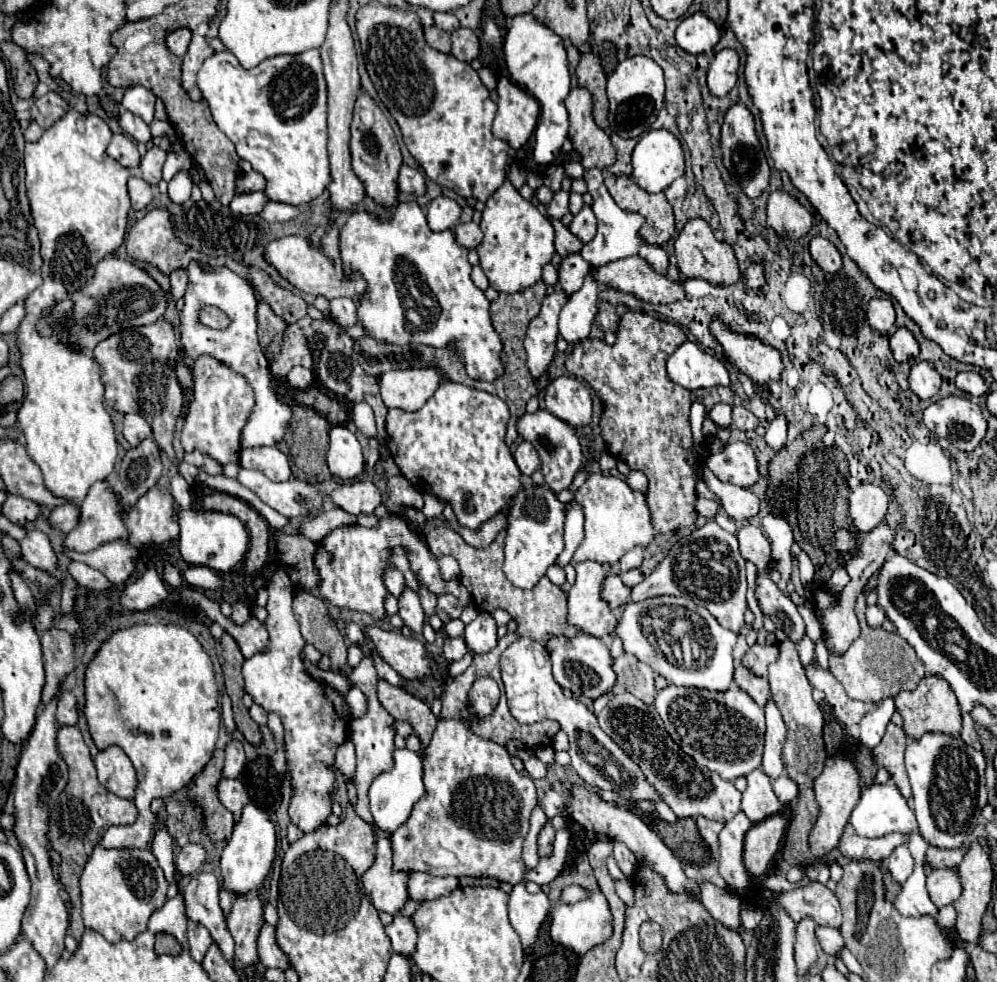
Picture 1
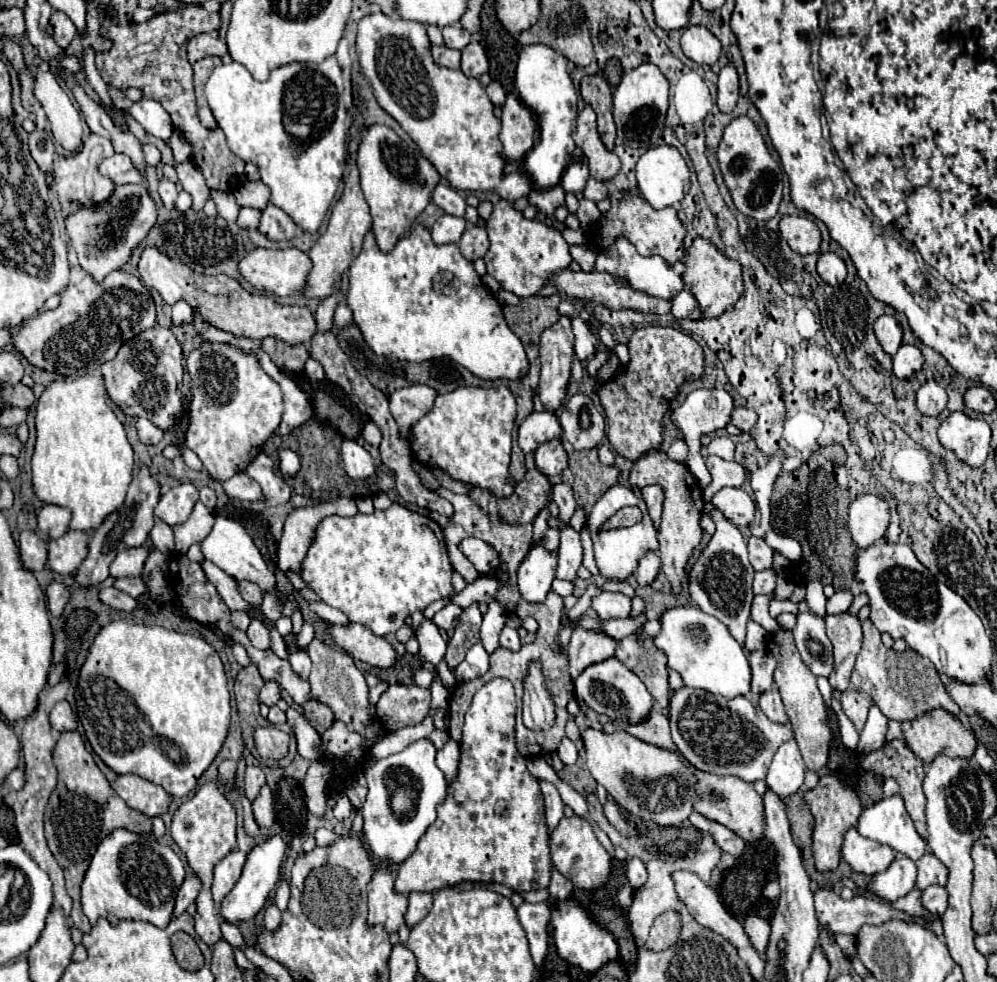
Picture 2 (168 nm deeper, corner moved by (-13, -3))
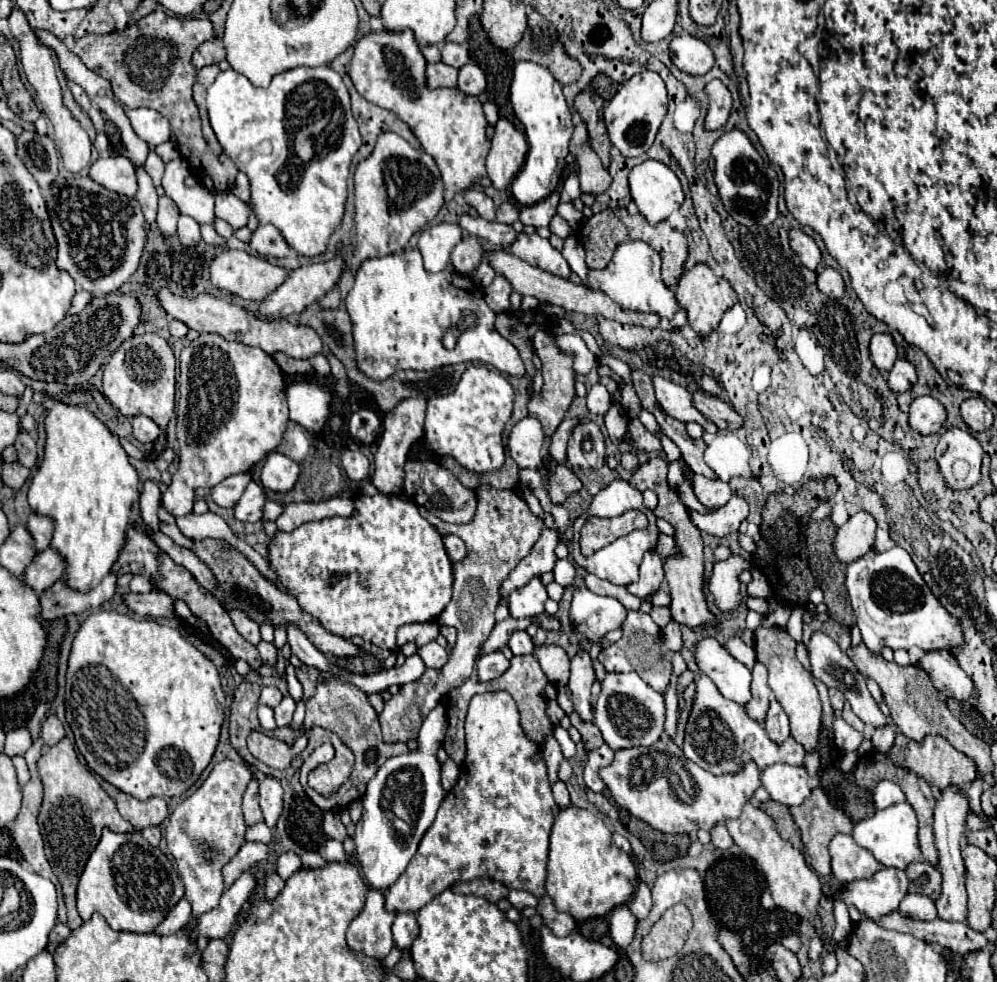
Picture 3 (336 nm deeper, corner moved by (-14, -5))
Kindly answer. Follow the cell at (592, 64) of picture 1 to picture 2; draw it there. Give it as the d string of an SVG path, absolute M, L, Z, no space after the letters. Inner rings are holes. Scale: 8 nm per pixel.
M588 75L580 83L582 99L596 111L598 133L608 151L612 151L616 141L616 127L612 121L612 89L600 75Z

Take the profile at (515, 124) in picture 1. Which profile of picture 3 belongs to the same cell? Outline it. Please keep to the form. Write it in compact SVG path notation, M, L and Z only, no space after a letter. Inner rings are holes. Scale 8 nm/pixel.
M501 117L495 125L491 151L487 155L487 175L495 189L507 189L527 155L527 139L517 127Z

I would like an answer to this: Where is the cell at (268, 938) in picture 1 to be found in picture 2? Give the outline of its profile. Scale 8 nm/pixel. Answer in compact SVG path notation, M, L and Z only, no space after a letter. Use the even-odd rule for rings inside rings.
M270 903L270 905L266 907L266 911L264 911L264 923L266 923L266 929L268 929L268 931L278 929L280 919L282 919L282 911L276 907L276 903Z

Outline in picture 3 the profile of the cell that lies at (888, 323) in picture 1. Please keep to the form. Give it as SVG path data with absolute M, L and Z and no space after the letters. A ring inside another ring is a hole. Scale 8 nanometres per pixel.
M875 333L871 337L871 359L879 371L889 371L897 361L897 347L889 333Z

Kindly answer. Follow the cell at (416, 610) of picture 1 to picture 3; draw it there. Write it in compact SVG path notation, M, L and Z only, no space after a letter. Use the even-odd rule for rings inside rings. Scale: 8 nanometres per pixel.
M429 641L429 643L421 645L417 653L425 661L425 665L433 667L433 669L441 669L445 665L445 661L447 661L447 649L441 647L437 641Z

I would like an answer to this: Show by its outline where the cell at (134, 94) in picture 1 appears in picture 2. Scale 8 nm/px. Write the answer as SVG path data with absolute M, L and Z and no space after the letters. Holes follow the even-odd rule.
M140 99L130 107L130 115L146 129L146 133L150 133L162 141L168 141L174 131L170 115L162 109L162 105L158 101Z

